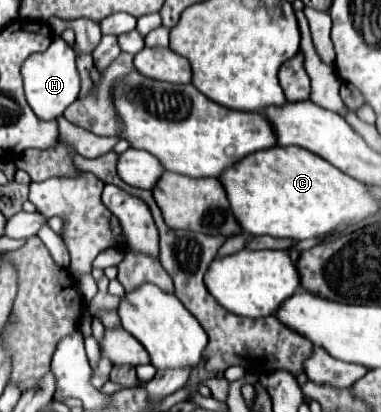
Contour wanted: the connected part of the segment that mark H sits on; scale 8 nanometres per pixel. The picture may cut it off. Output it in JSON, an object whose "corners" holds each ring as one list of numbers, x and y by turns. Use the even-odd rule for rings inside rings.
{"corners":[[55,37,49,45,47,51,31,55,23,63,23,81,25,81,25,97,33,113,41,121,53,121,63,115,63,111,77,99,79,95,79,75,77,75,77,65,75,65,75,55,73,49,61,39]]}

